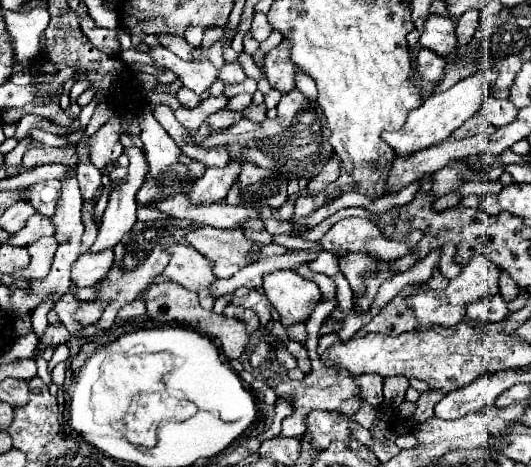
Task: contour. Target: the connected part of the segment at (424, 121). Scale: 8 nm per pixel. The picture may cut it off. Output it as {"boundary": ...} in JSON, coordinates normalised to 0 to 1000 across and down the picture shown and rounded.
{"boundary":[[[919,143],[919,152],[900,152],[896,161],[885,161],[878,169],[870,169],[866,178],[859,178],[855,186],[847,186],[844,195],[832,199],[817,199],[806,212],[798,212],[798,221],[783,233],[772,238],[765,268],[753,281],[742,285],[719,285],[719,298],[746,323],[746,332],[753,336],[768,336],[780,332],[795,319],[806,319],[821,306],[832,306],[847,293],[847,285],[855,276],[863,276],[874,259],[881,259],[911,221],[915,199],[919,199],[919,182],[927,182],[938,165],[934,143]]]}

